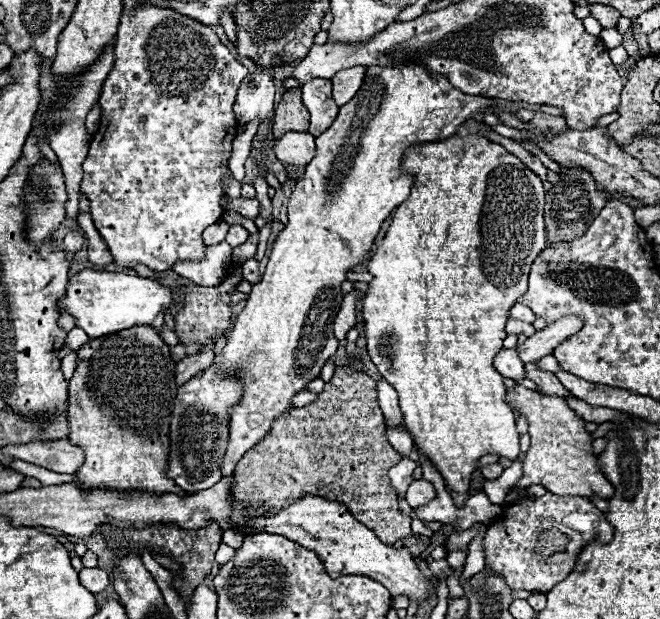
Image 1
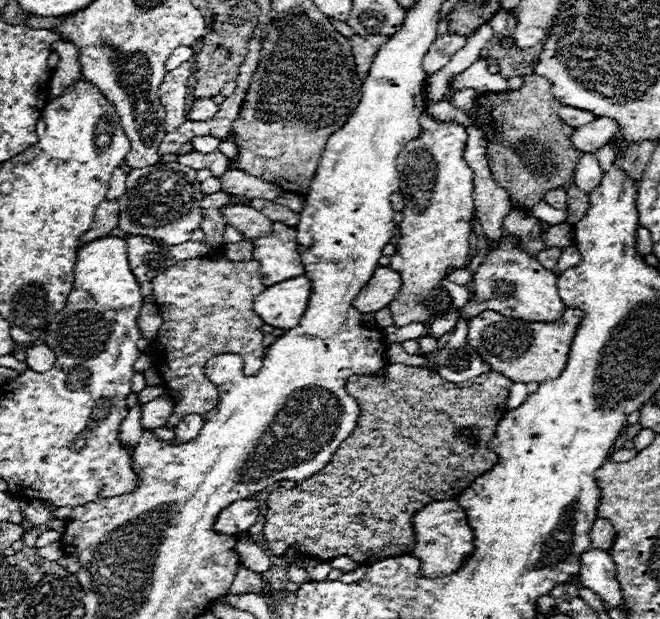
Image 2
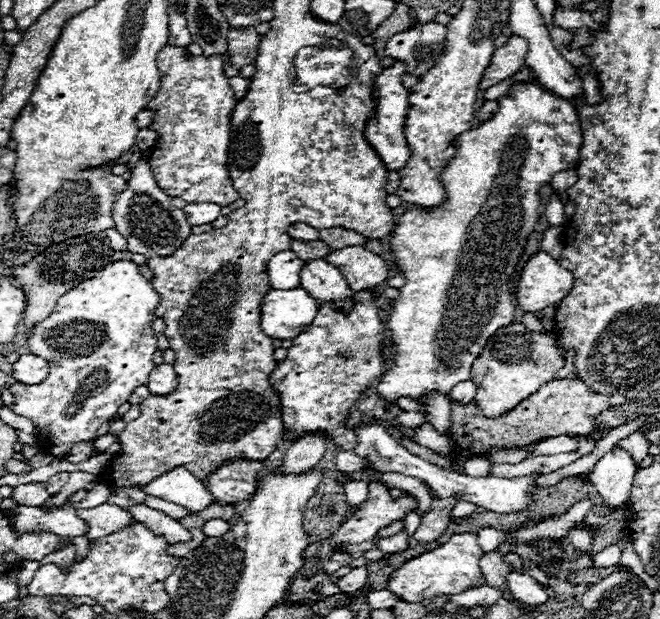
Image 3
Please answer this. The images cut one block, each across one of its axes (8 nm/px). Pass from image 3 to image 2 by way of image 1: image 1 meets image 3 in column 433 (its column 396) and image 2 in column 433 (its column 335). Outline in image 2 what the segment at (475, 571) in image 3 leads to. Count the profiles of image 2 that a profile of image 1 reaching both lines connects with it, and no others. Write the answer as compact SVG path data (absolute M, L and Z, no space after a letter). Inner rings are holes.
M436 500L434 504L428 504L414 516L414 532L416 532L416 546L412 556L420 560L420 574L428 578L446 576L462 564L464 558L472 554L474 548L474 534L468 524L464 508L456 500Z

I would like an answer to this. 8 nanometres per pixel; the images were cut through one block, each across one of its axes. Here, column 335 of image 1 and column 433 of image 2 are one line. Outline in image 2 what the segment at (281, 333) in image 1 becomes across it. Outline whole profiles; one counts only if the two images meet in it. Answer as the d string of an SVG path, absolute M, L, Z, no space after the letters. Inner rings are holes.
M422 114L420 118L422 132L418 138L408 142L398 156L398 176L400 176L400 194L404 196L404 220L398 224L398 250L390 256L390 268L402 276L402 288L396 298L390 302L390 312L394 326L406 324L430 324L440 312L452 308L452 298L442 286L442 278L466 266L470 252L470 232L474 218L474 198L472 198L472 176L474 172L462 158L466 146L466 128L460 124L440 124L430 116ZM422 336L416 340L420 344L420 354L432 354L436 350L440 350L440 344L438 344L438 338L432 338L432 336Z

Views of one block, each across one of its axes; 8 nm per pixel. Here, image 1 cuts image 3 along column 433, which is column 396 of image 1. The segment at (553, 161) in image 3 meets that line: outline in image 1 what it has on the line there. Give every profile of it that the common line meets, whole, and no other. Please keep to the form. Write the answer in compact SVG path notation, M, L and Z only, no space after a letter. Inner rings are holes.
M474 134L426 142L404 154L402 168L414 174L414 184L408 200L396 208L376 254L368 260L374 280L362 300L366 346L380 374L400 396L404 428L412 434L416 448L436 466L450 490L464 494L482 456L498 454L516 460L520 454L516 418L504 400L504 378L492 366L492 358L506 338L504 324L510 308L526 292L530 266L544 250L544 188L542 180L514 154Z

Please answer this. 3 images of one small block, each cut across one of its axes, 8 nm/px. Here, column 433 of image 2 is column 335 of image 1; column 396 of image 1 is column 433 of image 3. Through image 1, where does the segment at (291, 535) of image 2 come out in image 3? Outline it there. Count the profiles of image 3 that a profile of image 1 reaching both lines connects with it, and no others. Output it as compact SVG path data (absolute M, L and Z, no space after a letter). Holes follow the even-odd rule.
M562 378L562 380L552 380L552 382L544 384L538 392L534 392L530 398L526 398L522 404L518 404L514 410L510 410L508 414L504 414L500 418L482 416L482 412L476 404L460 406L458 402L452 402L450 438L454 440L458 450L452 452L450 456L438 456L430 448L424 448L424 446L412 442L410 438L404 438L404 434L388 422L384 422L384 426L412 454L416 454L432 464L438 464L442 468L452 468L456 472L462 472L462 464L468 456L482 456L484 452L488 452L494 446L520 448L520 446L528 446L528 444L534 444L534 442L540 442L544 438L552 438L552 436L560 436L560 434L576 436L576 434L592 432L592 416L600 414L602 410L608 410L608 408L610 408L608 396L592 392L578 378ZM432 496L432 512L422 516L420 528L414 534L414 538L410 540L410 546L420 546L420 544L428 544L434 542L442 536L442 532L448 528L450 520L450 510L456 504L456 498L446 498L446 500L438 500L436 496Z

